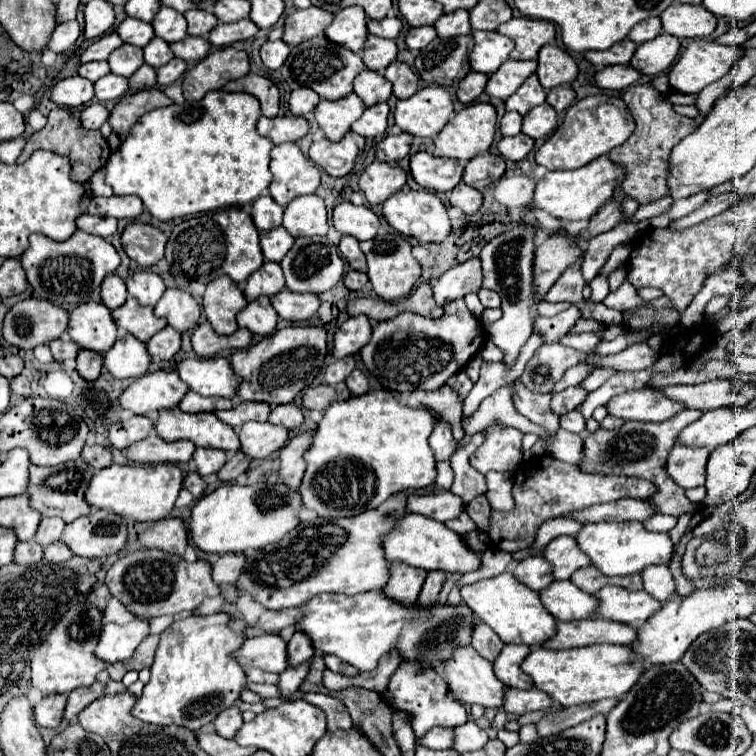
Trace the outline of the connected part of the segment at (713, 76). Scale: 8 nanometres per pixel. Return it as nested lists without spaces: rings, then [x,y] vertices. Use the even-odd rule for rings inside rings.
[[[691,40],[669,72],[669,84],[683,94],[697,94],[721,80],[741,56],[739,48],[715,40]]]

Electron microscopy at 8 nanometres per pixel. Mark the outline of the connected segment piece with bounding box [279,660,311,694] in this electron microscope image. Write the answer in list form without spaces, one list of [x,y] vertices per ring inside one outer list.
[[[309,660],[309,662],[303,662],[303,664],[295,666],[295,668],[287,668],[287,670],[281,674],[281,678],[279,678],[279,688],[281,688],[281,692],[285,692],[285,694],[297,692],[299,686],[301,686],[301,682],[305,680],[309,668],[311,668],[311,660]]]

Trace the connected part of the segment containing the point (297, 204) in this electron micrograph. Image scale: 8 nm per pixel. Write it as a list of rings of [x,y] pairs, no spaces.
[[[311,194],[311,196],[299,196],[297,200],[289,202],[283,214],[283,226],[293,238],[327,234],[329,226],[323,198]]]

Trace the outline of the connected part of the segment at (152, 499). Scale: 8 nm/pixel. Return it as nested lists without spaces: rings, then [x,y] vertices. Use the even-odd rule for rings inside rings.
[[[111,464],[109,468],[97,470],[85,498],[91,508],[107,508],[119,516],[133,518],[137,522],[159,522],[169,516],[175,506],[177,494],[183,488],[183,472],[175,464],[131,464],[119,466]]]

